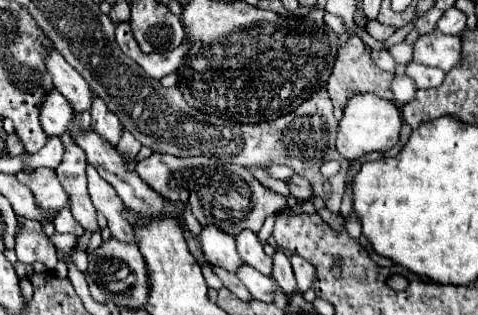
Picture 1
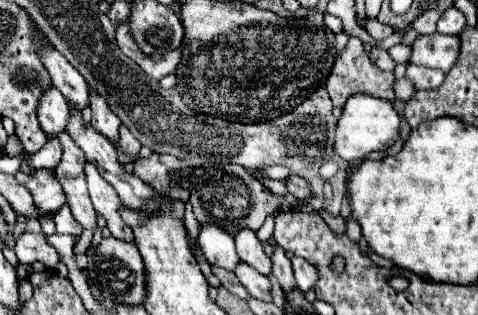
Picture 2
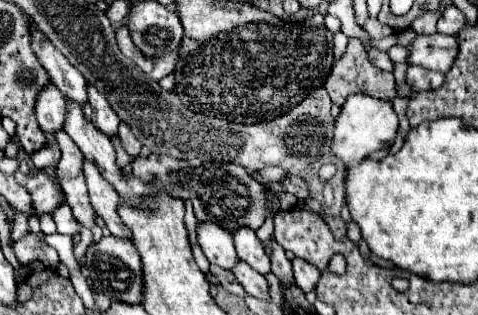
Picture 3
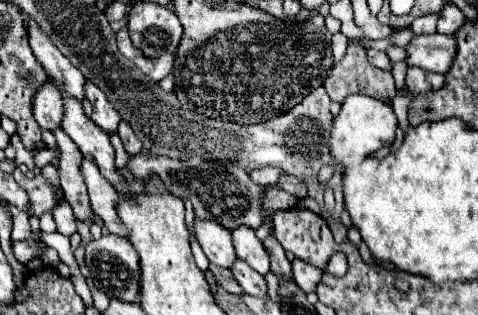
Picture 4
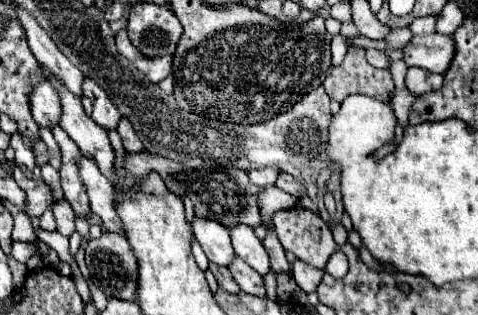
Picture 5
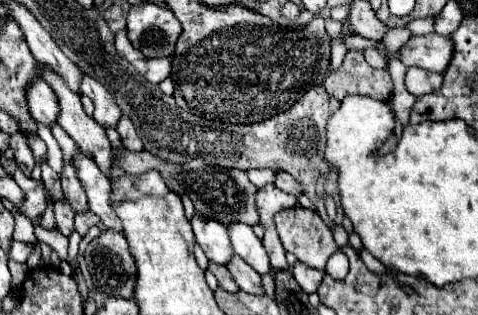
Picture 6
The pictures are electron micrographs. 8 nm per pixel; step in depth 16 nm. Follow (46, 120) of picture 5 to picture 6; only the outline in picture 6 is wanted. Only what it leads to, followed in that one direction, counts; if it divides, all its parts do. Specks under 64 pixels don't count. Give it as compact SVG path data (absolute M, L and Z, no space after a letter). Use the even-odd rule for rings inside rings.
M38 80L28 88L28 108L36 122L44 126L52 126L56 122L56 116L60 112L56 94L52 92L50 84L44 80Z

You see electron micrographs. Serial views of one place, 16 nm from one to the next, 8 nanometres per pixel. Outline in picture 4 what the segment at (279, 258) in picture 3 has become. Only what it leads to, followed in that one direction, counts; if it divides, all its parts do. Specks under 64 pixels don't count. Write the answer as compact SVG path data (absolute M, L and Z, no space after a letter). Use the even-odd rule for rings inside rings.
M270 234L264 240L264 248L270 250L270 262L272 262L272 272L284 280L292 280L292 264L284 254L284 248L278 244L276 236Z

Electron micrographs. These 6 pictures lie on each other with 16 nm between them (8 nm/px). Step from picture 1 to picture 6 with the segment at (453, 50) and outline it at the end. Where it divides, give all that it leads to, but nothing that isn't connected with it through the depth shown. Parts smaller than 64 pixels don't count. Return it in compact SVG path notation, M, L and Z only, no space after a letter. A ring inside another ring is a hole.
M440 34L412 36L410 42L400 52L402 52L400 60L406 66L418 66L442 74L452 60L454 42L450 36L440 36Z

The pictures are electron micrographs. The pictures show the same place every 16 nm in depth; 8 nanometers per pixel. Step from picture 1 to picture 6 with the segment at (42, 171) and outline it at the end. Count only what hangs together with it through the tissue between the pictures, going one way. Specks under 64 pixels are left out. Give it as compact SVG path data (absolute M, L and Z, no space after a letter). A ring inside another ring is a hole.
M16 168L14 180L18 182L18 186L20 186L20 188L24 190L24 194L26 194L26 200L24 200L22 208L20 208L20 212L26 214L30 220L42 216L42 212L46 210L48 202L52 200L52 196L50 196L48 188L44 186L42 178L40 178L40 180L32 180L32 178L24 176L24 172L22 172L20 168Z

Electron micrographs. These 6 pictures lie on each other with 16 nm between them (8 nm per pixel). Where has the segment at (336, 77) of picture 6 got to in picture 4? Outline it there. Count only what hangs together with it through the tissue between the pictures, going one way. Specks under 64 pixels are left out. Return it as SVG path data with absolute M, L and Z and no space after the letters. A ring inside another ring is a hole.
M350 39L344 58L332 68L324 82L328 96L342 104L350 94L366 94L384 102L396 96L394 78L390 72L378 70L366 59L366 50L356 39Z

